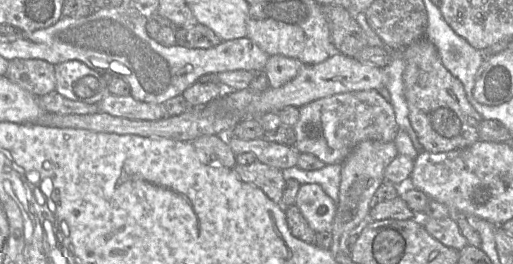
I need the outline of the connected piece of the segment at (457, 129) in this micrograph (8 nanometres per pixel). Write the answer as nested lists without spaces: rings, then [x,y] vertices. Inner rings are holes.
[[[424,38],[401,53],[405,60],[403,83],[409,121],[422,151],[449,152],[478,141],[483,118],[469,103],[462,83],[444,67],[434,44]]]

